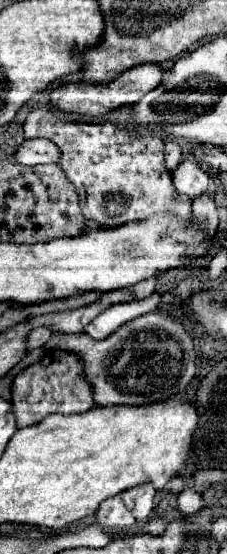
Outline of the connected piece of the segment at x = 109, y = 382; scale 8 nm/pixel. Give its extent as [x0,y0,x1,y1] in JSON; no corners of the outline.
[28,311,196,407]

